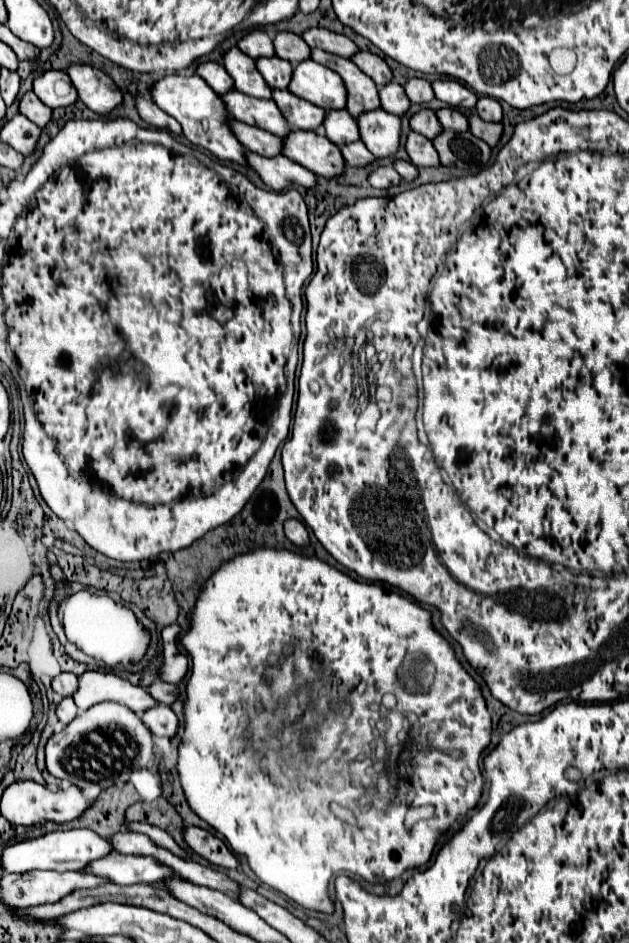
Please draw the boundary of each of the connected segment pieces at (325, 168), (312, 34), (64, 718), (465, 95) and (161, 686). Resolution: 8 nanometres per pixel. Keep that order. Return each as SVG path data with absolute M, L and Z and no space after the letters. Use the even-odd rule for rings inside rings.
M290 130L282 138L282 154L316 172L316 176L332 178L344 172L340 148L316 130Z
M310 28L300 36L304 38L304 42L310 48L322 48L322 50L326 50L330 54L338 54L342 58L350 58L352 54L358 52L356 44L350 38L346 38L338 32L326 30L326 28Z
M68 696L68 698L62 698L62 702L56 706L56 716L62 724L68 724L76 718L76 704L74 700Z
M434 80L432 82L432 90L434 96L450 106L458 106L458 108L474 108L478 96L474 96L472 90L468 90L466 86L462 86L456 80Z
M154 680L146 690L156 702L160 700L160 704L168 704L168 706L176 700L176 692L178 692L178 688L174 684L166 684L162 680Z

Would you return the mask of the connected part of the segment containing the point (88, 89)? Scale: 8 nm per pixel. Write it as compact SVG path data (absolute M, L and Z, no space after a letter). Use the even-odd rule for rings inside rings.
M70 64L66 68L66 74L70 76L78 98L98 114L108 114L114 106L122 102L120 90L102 70L88 64Z

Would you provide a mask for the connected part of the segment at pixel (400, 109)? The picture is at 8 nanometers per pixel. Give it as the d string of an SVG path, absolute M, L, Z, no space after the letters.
M390 82L390 84L382 86L378 90L378 96L380 96L380 106L386 112L392 112L396 116L402 116L410 106L410 100L404 94L404 88L400 84L396 84L396 82Z

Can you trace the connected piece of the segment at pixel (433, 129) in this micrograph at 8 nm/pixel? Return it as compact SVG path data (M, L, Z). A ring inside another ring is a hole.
M424 108L424 110L416 112L416 114L412 114L412 118L410 118L410 128L412 128L414 132L430 138L430 140L442 130L442 128L440 128L440 122L436 120L436 114L434 114L430 108Z

